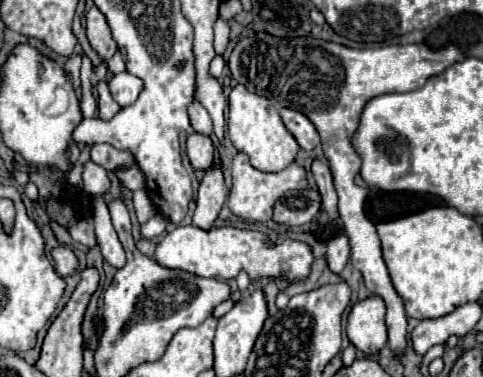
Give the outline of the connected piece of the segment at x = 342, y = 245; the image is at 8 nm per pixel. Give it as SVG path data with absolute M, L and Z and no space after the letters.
M337 235L335 239L329 241L327 265L333 273L341 273L347 261L349 261L349 241L345 235Z

